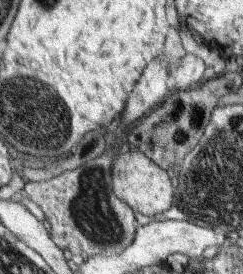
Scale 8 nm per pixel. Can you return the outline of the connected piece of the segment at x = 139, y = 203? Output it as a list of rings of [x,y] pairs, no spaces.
[[[119,148],[118,156],[114,159],[112,166],[112,188],[121,200],[129,204],[129,207],[154,219],[159,214],[172,209],[174,193],[176,193],[174,186],[169,175],[161,167],[157,167],[155,162],[146,155],[135,149],[122,150]]]

